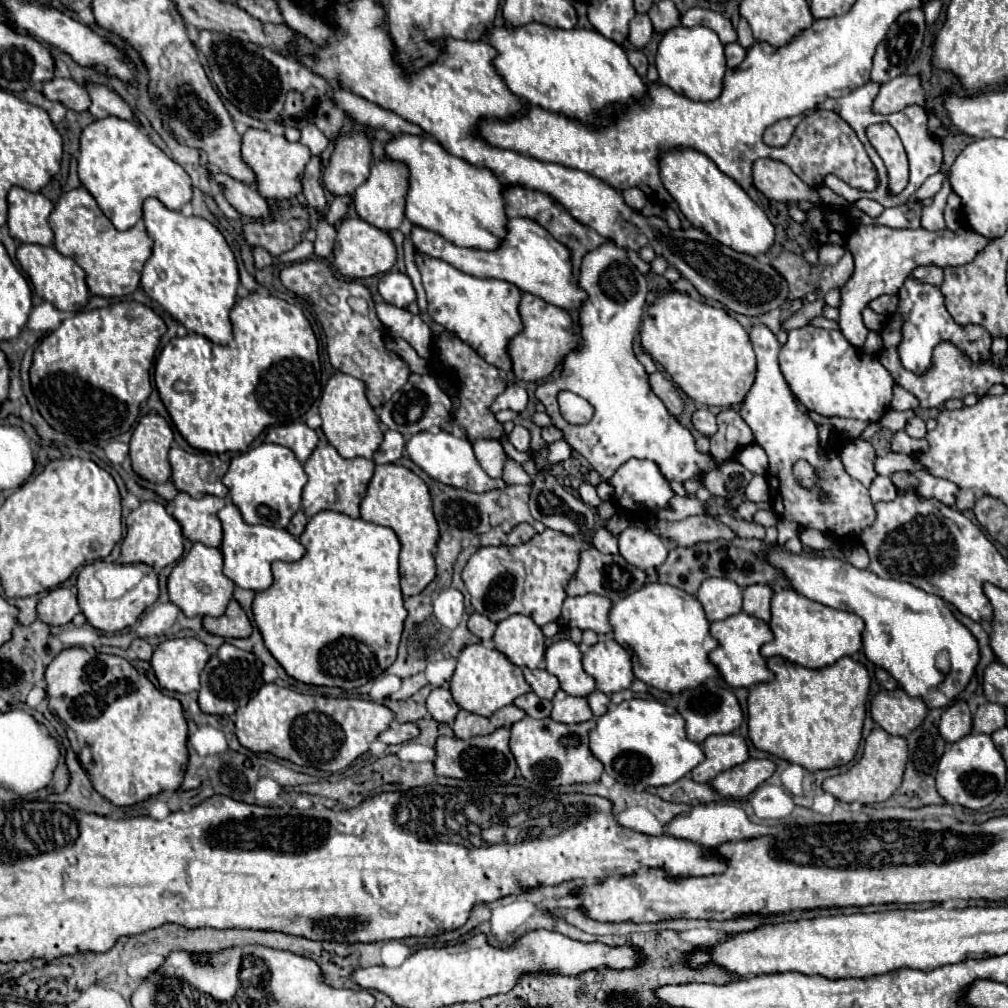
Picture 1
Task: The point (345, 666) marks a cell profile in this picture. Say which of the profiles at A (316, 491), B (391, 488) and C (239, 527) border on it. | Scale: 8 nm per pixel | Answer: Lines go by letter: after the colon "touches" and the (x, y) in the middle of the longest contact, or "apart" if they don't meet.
A: touches (336, 511)
B: touches (399, 551)
C: touches (283, 561)

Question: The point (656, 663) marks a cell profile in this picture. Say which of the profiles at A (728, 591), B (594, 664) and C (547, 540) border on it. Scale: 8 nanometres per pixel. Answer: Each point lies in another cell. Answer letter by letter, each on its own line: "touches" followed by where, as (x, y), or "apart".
A: touches (703, 609)
B: touches (625, 650)
C: apart

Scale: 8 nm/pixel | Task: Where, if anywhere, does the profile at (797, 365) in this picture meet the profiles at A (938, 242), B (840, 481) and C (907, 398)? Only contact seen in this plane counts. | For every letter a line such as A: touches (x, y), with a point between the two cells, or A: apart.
A: touches (848, 340)
B: touches (783, 375)
C: touches (892, 395)

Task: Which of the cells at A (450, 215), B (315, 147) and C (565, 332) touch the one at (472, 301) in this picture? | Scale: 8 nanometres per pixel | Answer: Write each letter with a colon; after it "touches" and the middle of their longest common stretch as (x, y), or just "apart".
A: apart
B: apart
C: touches (515, 333)

